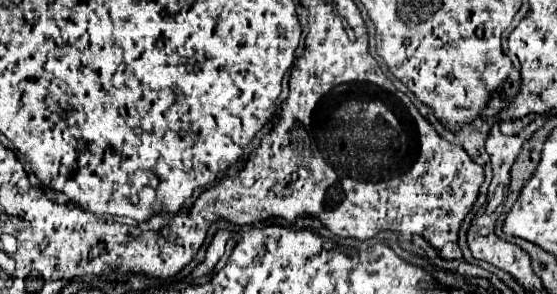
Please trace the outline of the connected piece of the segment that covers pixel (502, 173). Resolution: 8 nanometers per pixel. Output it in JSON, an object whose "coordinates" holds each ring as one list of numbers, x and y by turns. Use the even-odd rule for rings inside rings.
{"coordinates":[[493,125,491,129,491,135,485,143,485,151,489,153,491,157,491,165,493,165,493,183,491,183,491,195,495,193,497,185,509,185,509,171,511,171,511,165,515,163,523,143,529,141,529,125,519,133,519,135,513,135,513,137,507,137,499,131,497,125]]}

